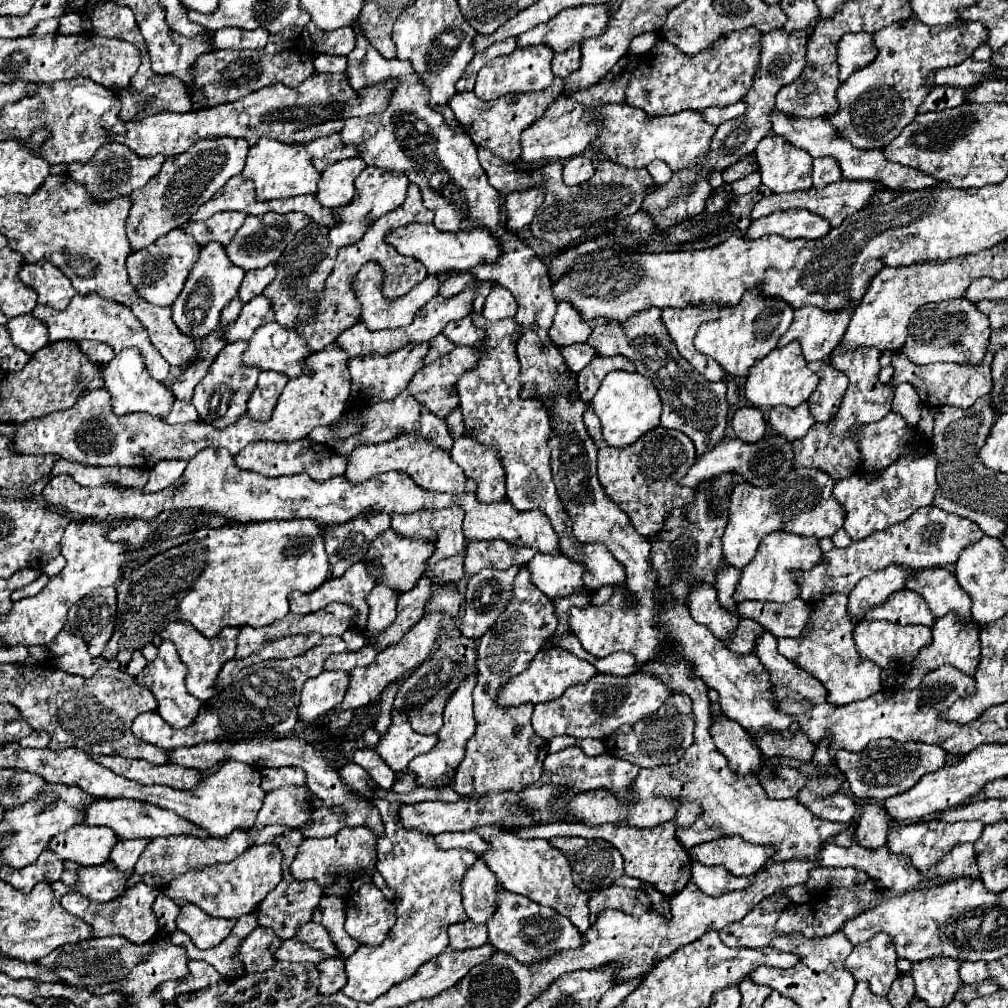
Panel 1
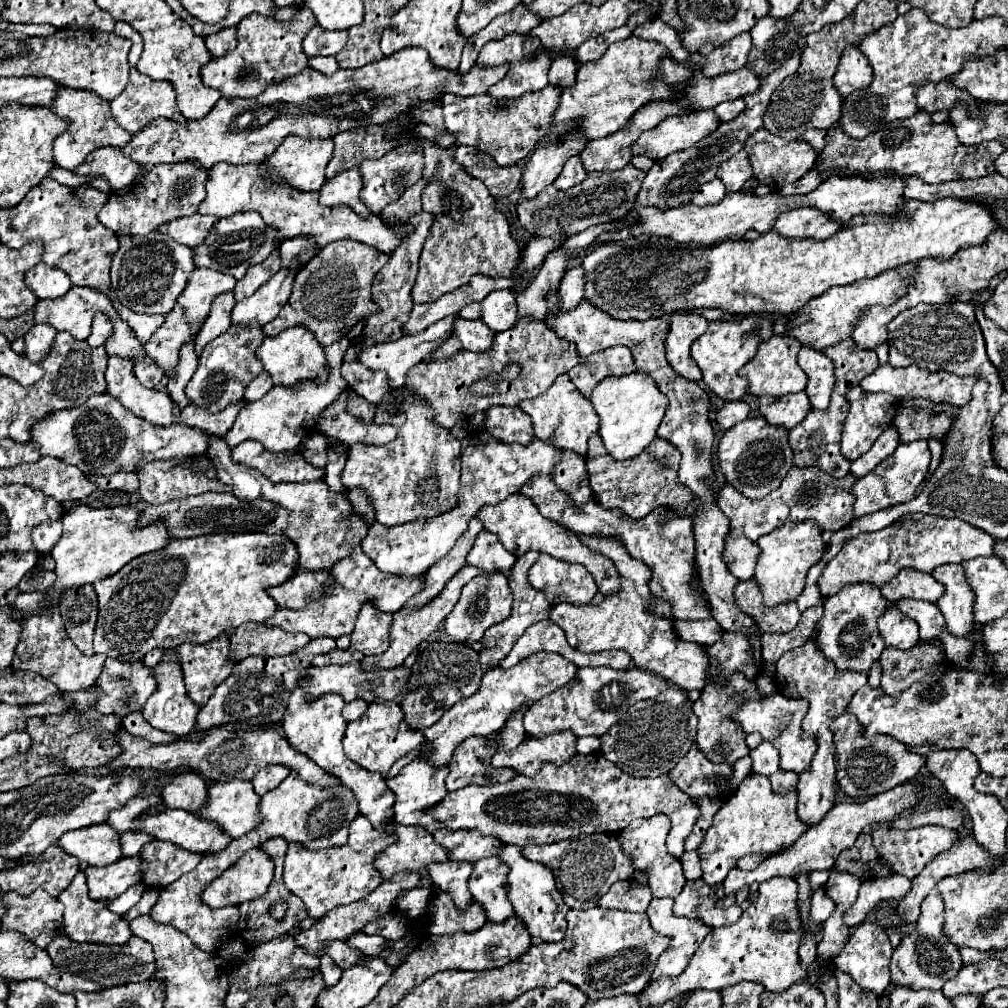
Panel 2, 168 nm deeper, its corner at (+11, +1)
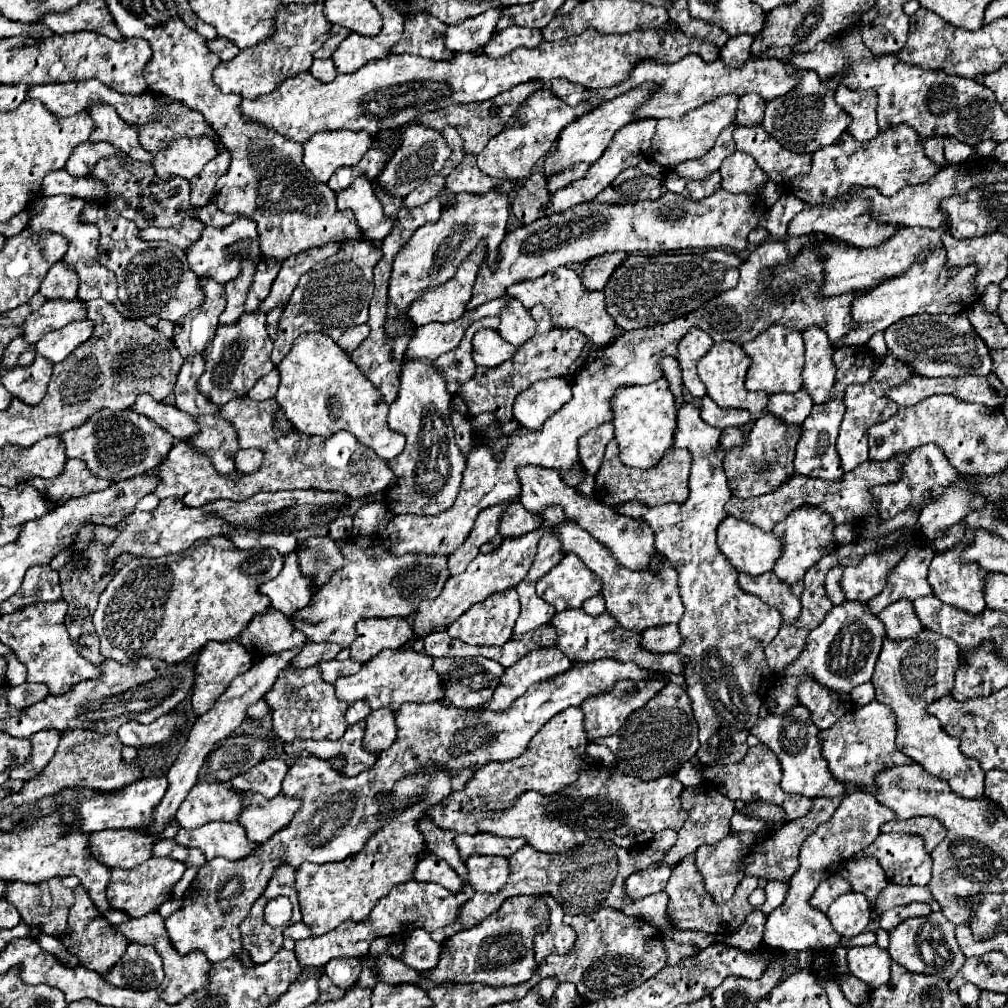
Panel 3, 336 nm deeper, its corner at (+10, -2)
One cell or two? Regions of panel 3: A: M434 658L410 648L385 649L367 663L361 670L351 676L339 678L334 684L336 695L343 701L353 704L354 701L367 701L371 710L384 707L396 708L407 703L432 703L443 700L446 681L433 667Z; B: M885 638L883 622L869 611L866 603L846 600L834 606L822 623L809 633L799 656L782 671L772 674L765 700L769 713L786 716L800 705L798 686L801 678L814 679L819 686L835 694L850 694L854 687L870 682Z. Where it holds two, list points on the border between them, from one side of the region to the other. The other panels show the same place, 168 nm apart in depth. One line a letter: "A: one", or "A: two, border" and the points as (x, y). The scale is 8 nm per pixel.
A: one
B: one

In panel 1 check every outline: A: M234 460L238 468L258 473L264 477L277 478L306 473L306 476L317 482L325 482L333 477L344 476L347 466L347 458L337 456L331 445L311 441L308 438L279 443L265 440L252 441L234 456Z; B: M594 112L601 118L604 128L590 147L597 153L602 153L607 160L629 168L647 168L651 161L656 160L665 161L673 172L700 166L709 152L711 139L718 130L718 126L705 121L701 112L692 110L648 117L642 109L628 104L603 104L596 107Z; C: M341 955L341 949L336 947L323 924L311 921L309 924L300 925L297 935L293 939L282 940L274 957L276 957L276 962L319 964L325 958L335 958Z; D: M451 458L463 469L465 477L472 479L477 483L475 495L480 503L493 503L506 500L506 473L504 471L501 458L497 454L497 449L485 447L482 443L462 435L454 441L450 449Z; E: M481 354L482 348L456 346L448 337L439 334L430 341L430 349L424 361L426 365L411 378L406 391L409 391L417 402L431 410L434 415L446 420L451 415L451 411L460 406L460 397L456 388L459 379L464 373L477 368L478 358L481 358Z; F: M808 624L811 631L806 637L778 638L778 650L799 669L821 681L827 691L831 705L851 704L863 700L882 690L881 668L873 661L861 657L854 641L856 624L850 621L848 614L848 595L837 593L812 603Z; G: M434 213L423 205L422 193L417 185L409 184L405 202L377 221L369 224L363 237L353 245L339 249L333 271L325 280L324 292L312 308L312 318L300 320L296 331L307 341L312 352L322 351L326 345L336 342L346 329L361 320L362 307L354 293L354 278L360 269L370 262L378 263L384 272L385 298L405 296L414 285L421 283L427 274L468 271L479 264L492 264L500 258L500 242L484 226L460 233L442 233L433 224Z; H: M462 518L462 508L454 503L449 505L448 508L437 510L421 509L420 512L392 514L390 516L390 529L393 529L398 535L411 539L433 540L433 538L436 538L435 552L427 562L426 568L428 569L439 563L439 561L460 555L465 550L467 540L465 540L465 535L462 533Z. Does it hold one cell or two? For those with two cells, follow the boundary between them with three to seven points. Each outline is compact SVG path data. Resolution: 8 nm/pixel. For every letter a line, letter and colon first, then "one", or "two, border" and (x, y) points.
A: one
B: one
C: two, border (296, 936), (304, 943), (318, 948), (326, 957)
D: one
E: two, border (456, 348), (441, 357), (426, 364)
F: one
G: two, border (432, 222), (414, 221), (397, 226), (383, 238), (401, 254), (416, 258), (428, 273)
H: one

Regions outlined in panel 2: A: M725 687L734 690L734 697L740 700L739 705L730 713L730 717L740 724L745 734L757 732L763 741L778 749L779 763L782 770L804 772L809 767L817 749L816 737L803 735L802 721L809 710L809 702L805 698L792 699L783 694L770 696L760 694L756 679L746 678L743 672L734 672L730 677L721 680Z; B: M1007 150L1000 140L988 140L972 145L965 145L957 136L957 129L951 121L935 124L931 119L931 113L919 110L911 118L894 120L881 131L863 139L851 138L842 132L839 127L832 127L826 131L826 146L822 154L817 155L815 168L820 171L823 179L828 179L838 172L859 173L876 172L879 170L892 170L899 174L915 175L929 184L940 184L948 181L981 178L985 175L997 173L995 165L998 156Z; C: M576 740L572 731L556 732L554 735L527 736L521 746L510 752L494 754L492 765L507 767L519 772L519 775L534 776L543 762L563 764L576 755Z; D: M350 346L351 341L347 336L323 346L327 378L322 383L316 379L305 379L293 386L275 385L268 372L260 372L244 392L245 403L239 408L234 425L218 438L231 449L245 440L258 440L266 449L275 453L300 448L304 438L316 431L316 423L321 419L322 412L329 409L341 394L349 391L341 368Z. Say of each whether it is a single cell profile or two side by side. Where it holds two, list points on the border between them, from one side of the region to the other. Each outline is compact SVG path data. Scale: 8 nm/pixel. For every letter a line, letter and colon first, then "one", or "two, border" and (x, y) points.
A: one
B: one
C: one
D: two, border (274, 384), (257, 400), (245, 403)

